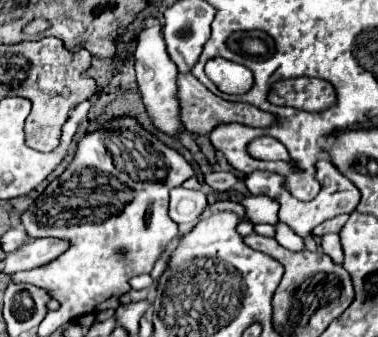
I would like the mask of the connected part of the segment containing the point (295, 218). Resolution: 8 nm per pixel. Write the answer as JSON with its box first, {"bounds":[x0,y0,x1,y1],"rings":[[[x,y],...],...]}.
{"bounds":[244,160,360,236],"rings":[[[318,160],[316,162],[316,180],[320,184],[320,192],[314,200],[310,202],[298,202],[286,188],[286,180],[280,174],[272,174],[272,172],[252,172],[244,178],[244,184],[248,188],[250,194],[264,194],[272,200],[276,200],[280,204],[280,220],[286,222],[298,236],[310,236],[314,226],[318,226],[320,222],[334,218],[338,214],[350,214],[356,210],[358,202],[360,202],[360,192],[354,184],[350,184],[350,180],[346,180],[332,164],[330,160]]]}

